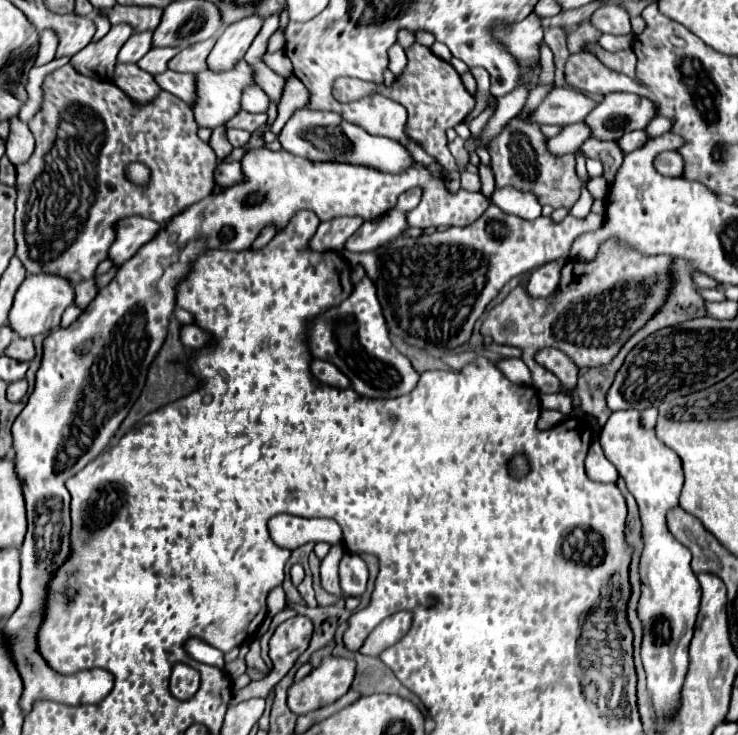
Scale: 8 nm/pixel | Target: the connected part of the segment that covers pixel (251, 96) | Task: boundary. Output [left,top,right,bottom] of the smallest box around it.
[242,86,268,112]

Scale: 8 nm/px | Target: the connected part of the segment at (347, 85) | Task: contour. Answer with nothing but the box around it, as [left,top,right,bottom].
[334,42,474,172]

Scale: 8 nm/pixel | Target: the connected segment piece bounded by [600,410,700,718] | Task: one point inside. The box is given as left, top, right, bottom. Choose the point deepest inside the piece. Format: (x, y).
(668, 605)

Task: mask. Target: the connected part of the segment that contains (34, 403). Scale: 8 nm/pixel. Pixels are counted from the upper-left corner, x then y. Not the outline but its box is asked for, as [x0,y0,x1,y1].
[12,148,490,590]

